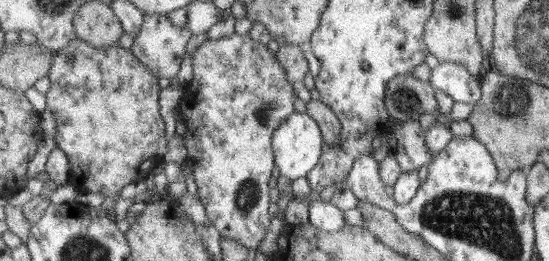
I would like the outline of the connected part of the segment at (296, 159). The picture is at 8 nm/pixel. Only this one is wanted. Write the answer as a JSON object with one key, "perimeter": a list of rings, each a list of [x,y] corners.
{"perimeter":[[[294,112],[274,136],[275,165],[284,177],[307,177],[319,164],[325,139],[319,123],[306,112]]]}

